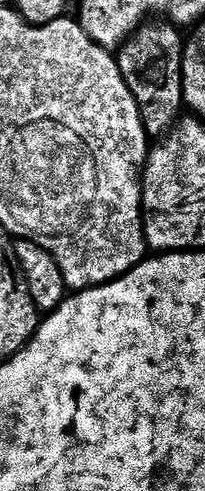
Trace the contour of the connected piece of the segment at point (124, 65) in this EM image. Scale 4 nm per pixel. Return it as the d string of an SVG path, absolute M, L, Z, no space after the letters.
M167 20L149 21L141 25L136 33L119 47L115 55L116 66L122 72L122 80L126 80L126 88L130 88L130 96L138 104L144 131L149 136L167 134L182 112L183 90L180 87L182 34L180 38L179 33L181 34L181 31Z

